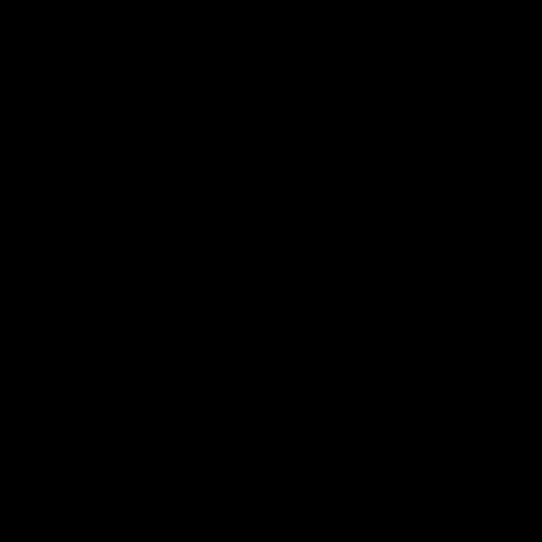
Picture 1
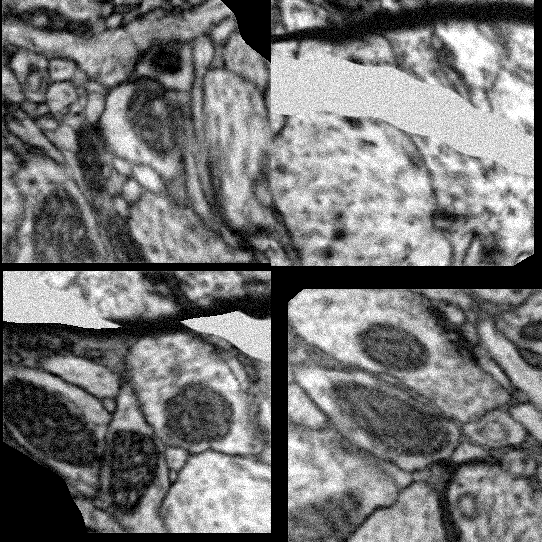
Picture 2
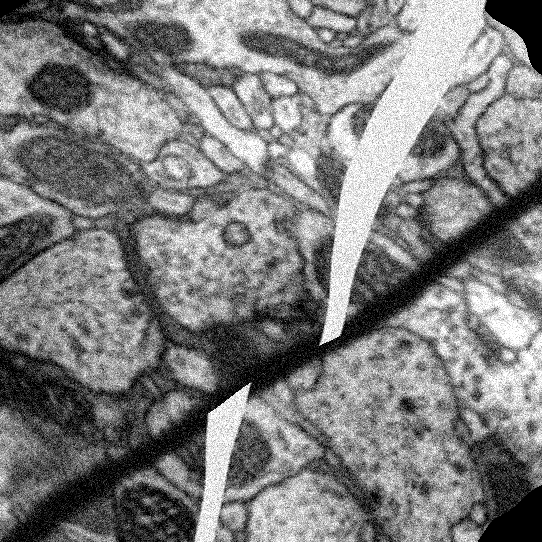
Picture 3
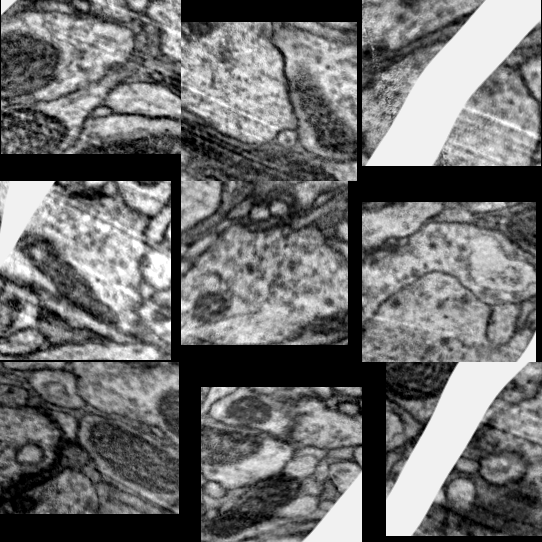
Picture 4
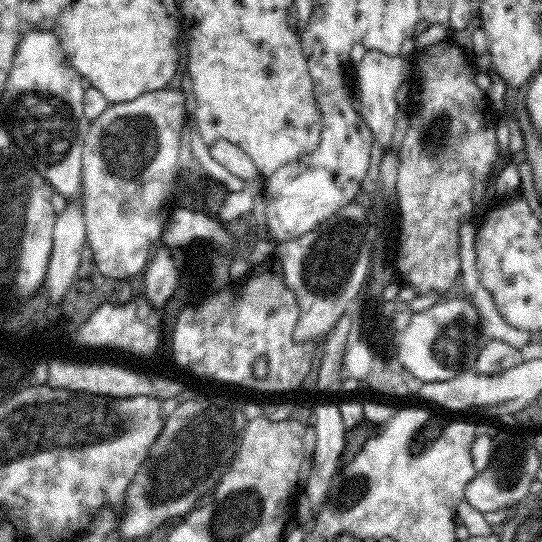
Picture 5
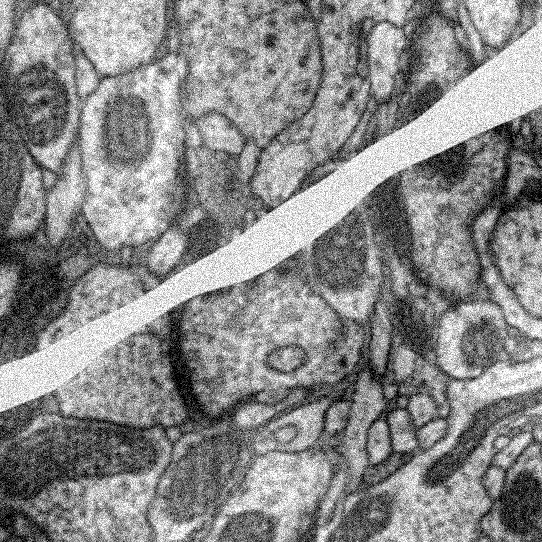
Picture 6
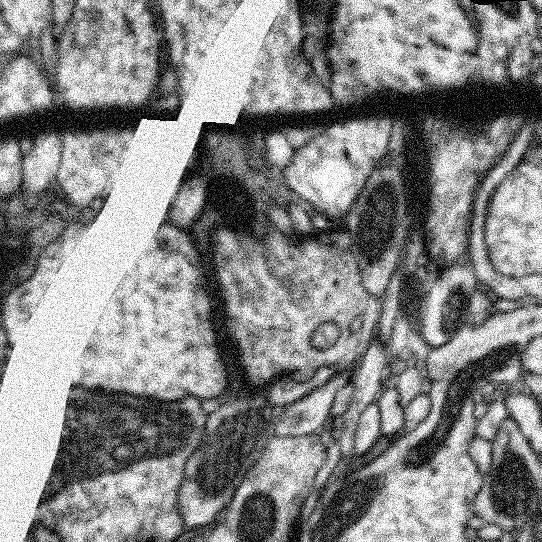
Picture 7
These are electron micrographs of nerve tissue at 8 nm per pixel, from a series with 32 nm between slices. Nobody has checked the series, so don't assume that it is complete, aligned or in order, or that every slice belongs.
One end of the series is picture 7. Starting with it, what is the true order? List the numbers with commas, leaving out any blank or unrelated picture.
7, 6, 3, 5, 2, 4

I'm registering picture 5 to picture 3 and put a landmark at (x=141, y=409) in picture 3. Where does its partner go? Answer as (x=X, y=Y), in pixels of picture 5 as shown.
(x=105, y=281)

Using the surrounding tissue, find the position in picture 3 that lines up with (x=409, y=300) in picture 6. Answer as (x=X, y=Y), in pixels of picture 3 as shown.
(x=390, y=209)

